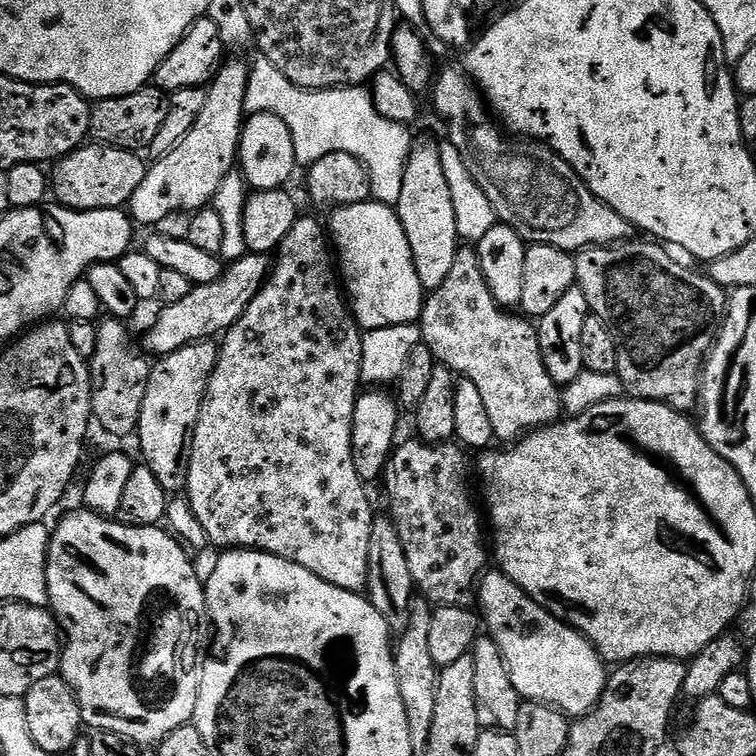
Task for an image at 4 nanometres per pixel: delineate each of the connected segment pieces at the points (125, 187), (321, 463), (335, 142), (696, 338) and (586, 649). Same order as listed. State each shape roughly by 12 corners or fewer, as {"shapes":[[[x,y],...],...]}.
{"shapes":[[[88,142],[55,161],[50,188],[77,212],[124,208],[143,155]],[[301,215],[223,333],[188,504],[368,586],[364,332]],[[250,64],[244,111],[286,122],[297,165],[331,152],[395,206],[414,136],[363,87],[299,88]],[[636,239],[581,248],[625,393],[697,407],[729,293]],[[485,571],[478,608],[514,690],[581,718],[609,673],[581,632]]]}

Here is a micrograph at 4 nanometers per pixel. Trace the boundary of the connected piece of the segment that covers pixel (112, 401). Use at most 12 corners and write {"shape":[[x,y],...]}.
{"shape":[[101,319],[92,414],[131,437],[152,373],[123,320]]}

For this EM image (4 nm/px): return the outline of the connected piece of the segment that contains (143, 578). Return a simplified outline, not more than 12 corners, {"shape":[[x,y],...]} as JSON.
{"shape":[[163,527],[51,529],[59,675],[159,746],[198,706],[205,581]]}

